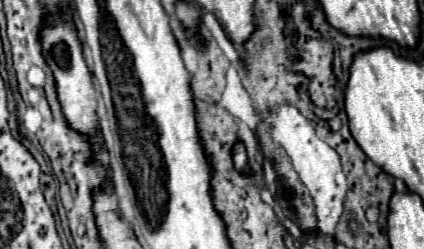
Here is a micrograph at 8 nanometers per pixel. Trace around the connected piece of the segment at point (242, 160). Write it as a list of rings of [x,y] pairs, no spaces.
[[[237,141],[237,145],[233,145],[233,167],[241,173],[241,169],[249,169],[249,157],[245,153],[245,145],[241,145],[241,141]]]

